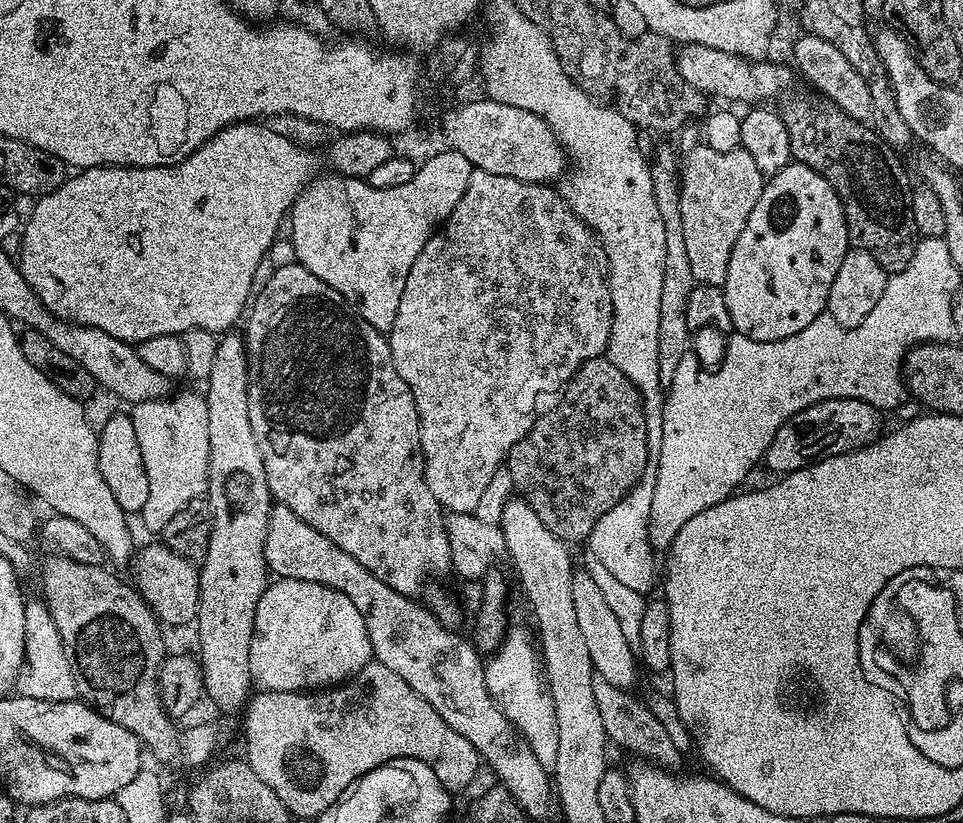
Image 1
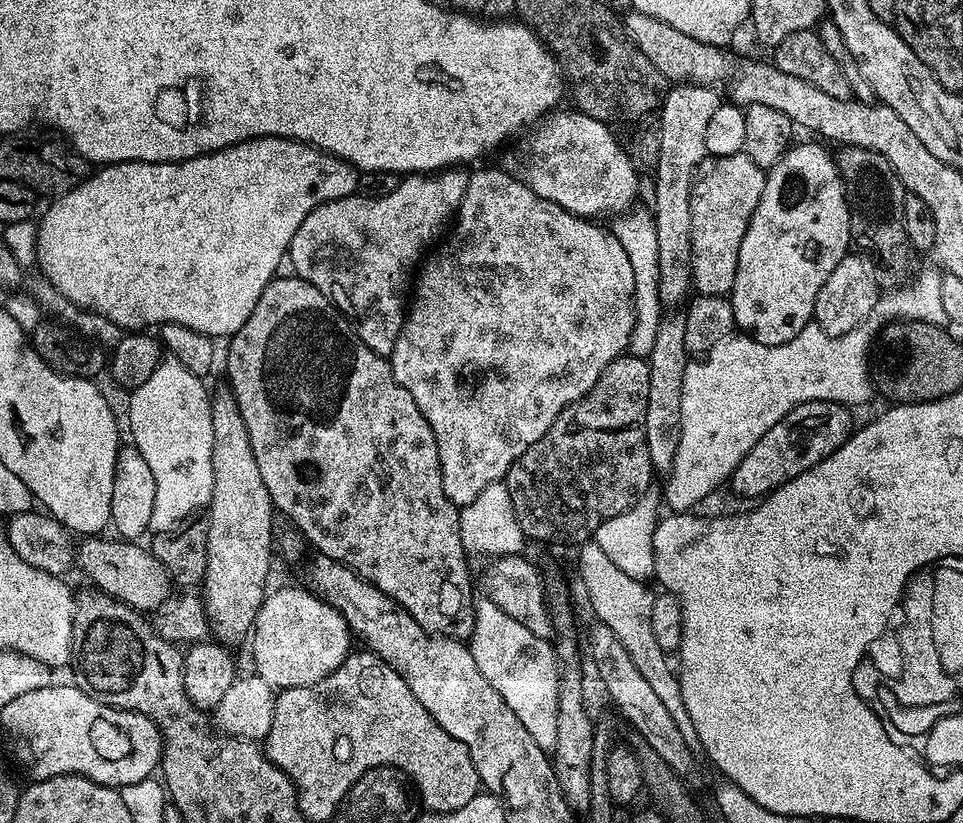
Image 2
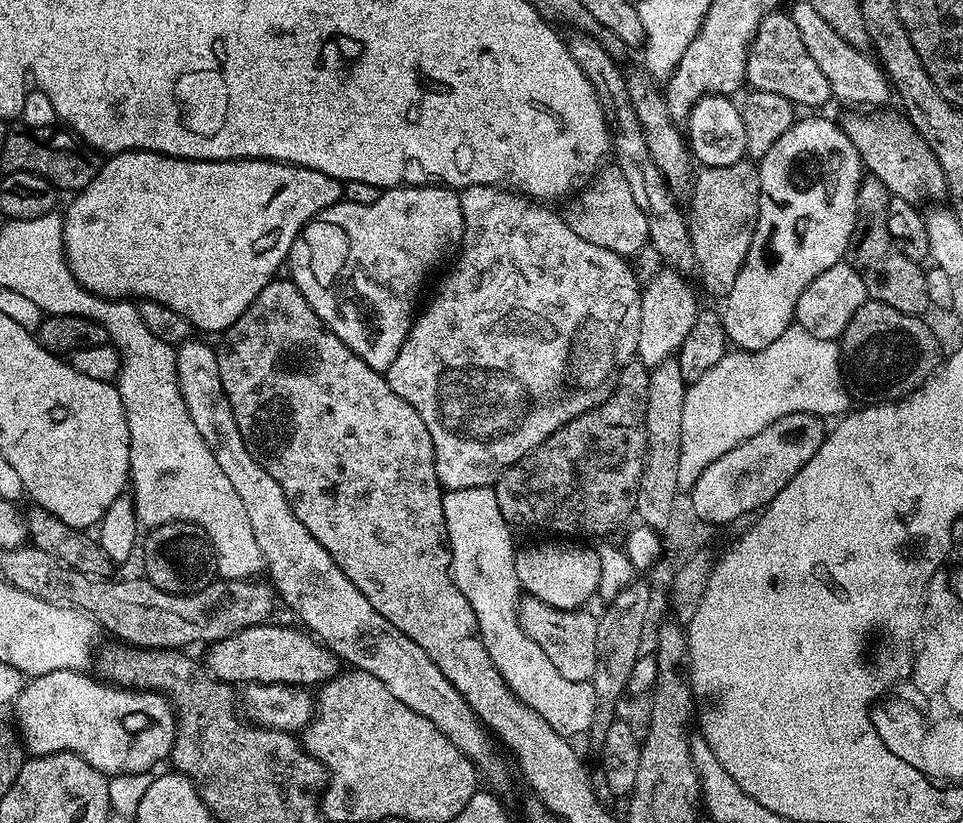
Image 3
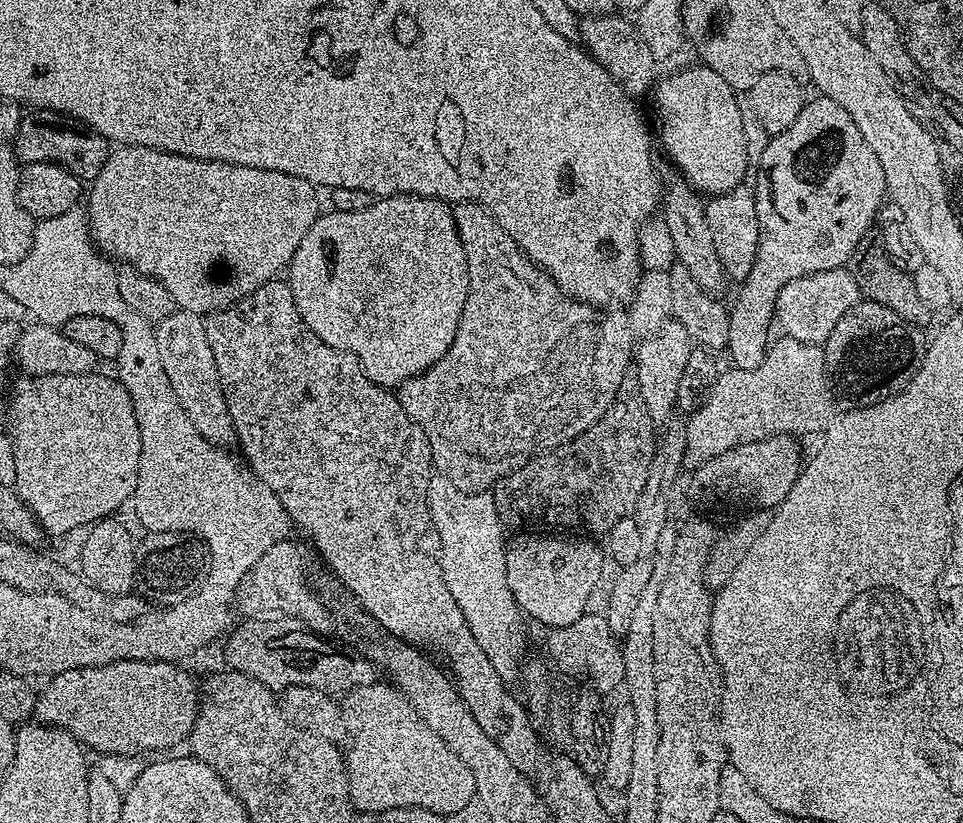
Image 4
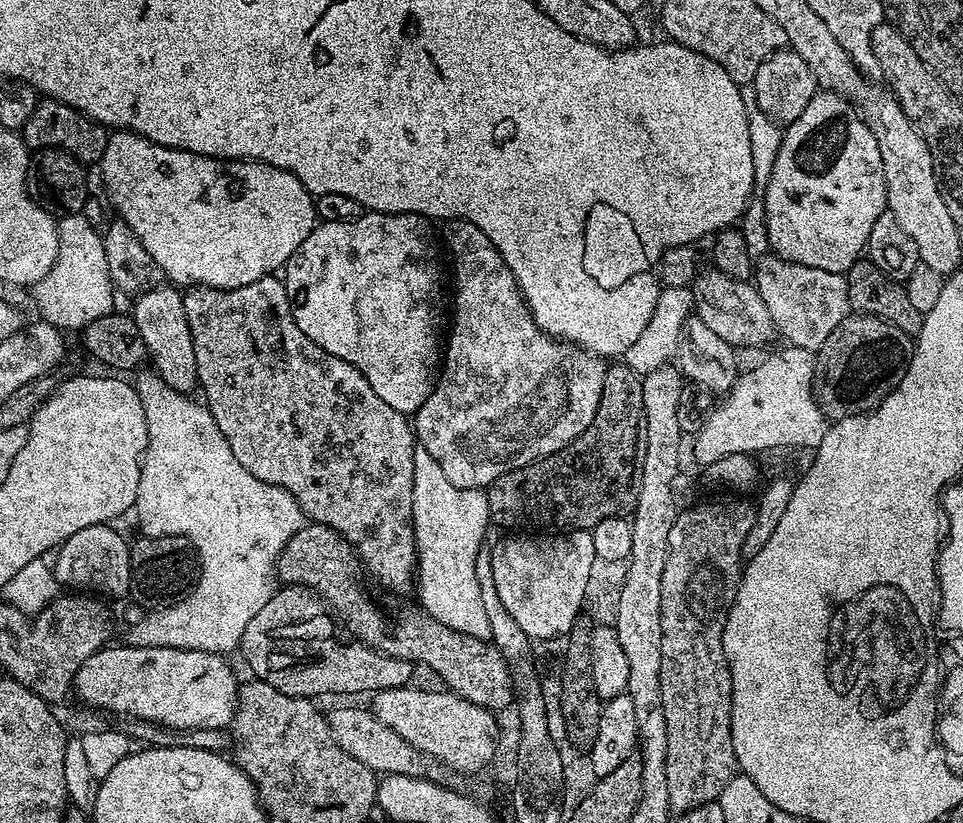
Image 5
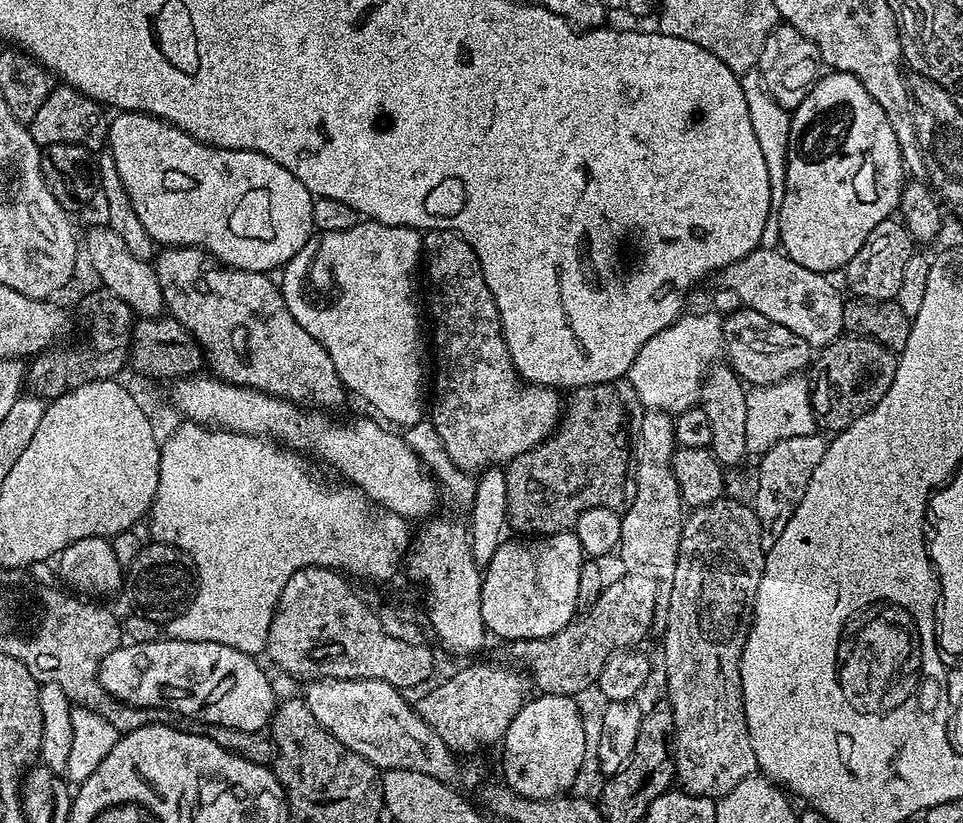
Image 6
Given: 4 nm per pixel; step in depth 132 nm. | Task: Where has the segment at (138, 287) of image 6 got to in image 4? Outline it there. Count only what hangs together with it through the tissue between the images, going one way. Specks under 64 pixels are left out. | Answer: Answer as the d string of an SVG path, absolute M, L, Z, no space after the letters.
M177 310L155 321L154 327L158 338L158 355L162 357L162 370L166 370L170 386L174 386L174 394L178 394L182 410L186 410L186 418L194 422L194 430L198 430L206 442L215 444L217 448L231 449L236 444L236 431L222 394L218 366L214 366L214 353L206 338L204 316L198 312Z

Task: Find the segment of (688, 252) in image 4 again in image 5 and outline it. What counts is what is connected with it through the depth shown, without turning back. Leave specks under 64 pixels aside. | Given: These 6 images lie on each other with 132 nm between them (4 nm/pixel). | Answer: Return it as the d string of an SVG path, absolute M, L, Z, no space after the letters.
M709 266L692 280L690 291L694 301L695 319L706 322L714 334L726 338L726 342L737 350L756 348L774 336L774 325L766 302L758 294L755 283L736 280L715 266Z

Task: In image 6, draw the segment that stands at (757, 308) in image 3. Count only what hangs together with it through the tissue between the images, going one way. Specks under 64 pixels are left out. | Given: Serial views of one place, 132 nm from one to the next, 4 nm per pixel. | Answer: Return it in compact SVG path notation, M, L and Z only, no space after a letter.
M832 70L821 75L791 117L786 182L778 217L779 247L794 262L798 262L798 266L832 274L835 268L847 268L850 258L862 250L862 242L866 242L870 230L899 209L900 195L906 183L904 159L898 138L894 138L894 126L890 126L890 118L886 118L886 110L870 98L866 86L862 86L854 74Z

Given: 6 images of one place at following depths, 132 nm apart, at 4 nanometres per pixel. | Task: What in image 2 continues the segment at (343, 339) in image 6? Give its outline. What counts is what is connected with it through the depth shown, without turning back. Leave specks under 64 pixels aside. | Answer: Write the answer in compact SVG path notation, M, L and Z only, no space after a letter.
M456 166L435 174L408 174L401 179L399 186L382 198L353 194L337 200L325 200L312 212L308 212L302 226L298 226L290 245L290 264L292 260L296 267L293 268L295 275L322 290L322 294L326 294L354 322L361 342L370 346L370 350L379 356L391 357L396 335L404 325L414 269L429 251L428 243L439 234L440 227L447 220L449 223L460 211L468 178L469 173Z

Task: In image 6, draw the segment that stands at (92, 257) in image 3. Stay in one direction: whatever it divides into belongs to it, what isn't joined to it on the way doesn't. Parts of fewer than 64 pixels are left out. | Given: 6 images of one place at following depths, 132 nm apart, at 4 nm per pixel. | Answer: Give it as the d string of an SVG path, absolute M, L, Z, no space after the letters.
M117 111L108 121L106 148L114 154L118 178L134 202L134 214L157 245L202 248L229 268L268 274L271 268L283 269L313 239L312 192L274 158L250 150L213 148L147 112Z

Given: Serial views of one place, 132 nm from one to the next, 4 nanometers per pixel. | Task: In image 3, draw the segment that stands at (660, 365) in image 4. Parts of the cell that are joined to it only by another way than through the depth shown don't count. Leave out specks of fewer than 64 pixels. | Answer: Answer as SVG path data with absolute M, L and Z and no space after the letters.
M665 267L655 278L647 281L640 293L640 325L636 356L650 370L662 362L673 359L679 353L686 334L694 327L698 315L696 296L685 277L675 268Z

